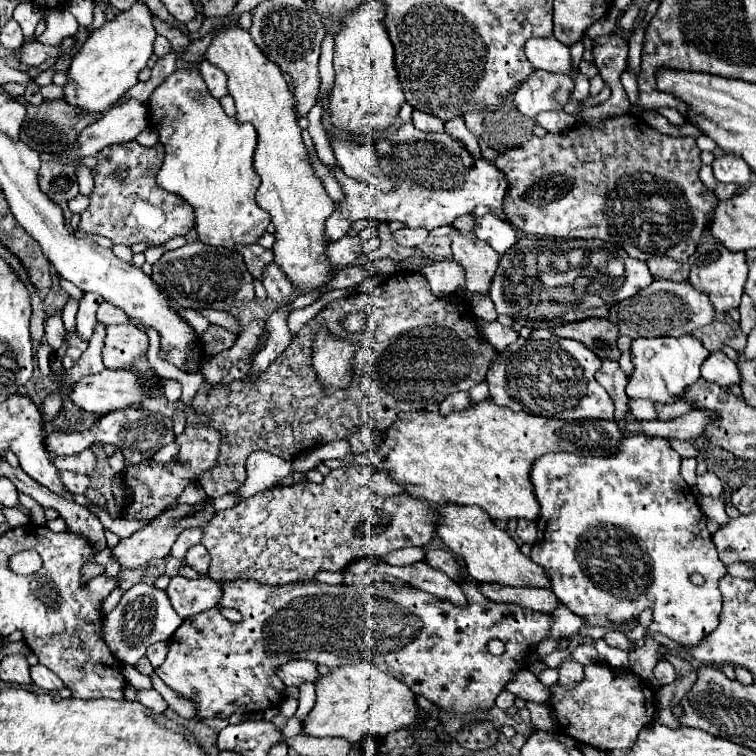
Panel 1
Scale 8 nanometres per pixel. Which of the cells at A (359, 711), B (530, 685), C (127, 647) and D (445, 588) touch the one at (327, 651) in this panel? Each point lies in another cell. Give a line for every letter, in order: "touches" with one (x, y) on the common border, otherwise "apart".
A: touches (381, 670)
B: touches (511, 675)
C: touches (176, 629)
D: touches (440, 598)

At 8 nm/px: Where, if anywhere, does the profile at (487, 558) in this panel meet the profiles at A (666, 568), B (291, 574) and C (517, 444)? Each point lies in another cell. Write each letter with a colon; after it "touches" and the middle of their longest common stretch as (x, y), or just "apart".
A: touches (544, 569)
B: touches (437, 521)
C: touches (467, 506)

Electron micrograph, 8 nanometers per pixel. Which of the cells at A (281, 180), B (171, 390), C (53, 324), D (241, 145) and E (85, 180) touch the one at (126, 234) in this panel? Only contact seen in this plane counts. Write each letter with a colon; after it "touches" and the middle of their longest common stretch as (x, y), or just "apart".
A: apart
B: apart
C: apart
D: touches (172, 192)
E: touches (93, 182)

